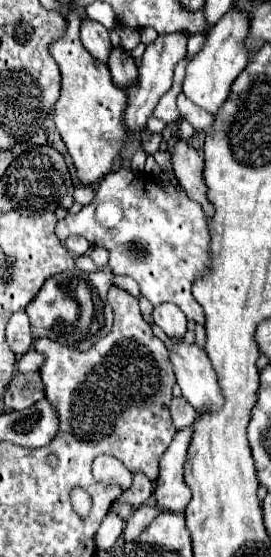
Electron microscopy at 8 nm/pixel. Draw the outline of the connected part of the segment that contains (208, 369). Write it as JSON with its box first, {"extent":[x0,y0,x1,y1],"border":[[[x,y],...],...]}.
{"extent":[169,339,225,415],"border":[[[179,339],[175,351],[169,353],[177,383],[193,409],[199,415],[219,411],[225,403],[225,397],[209,357],[195,343],[187,345],[183,339]]]}

